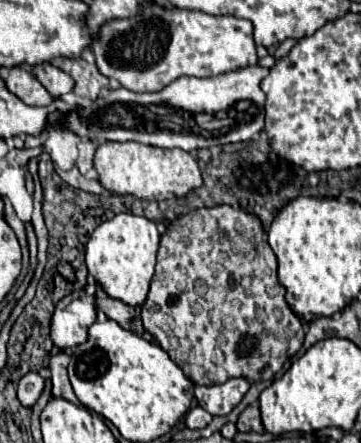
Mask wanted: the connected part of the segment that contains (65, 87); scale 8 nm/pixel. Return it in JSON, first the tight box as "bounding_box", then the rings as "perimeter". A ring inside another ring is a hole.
{"bounding_box":[32,63,74,95],"perimeter":[[[40,63],[36,67],[32,67],[32,75],[54,95],[62,95],[62,93],[70,93],[74,89],[72,77],[68,73],[64,73],[62,69],[58,69],[52,63]]]}

